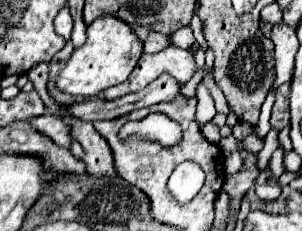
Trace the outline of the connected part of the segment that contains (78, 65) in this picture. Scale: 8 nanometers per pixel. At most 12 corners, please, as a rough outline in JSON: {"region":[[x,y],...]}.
{"region":[[114,16],[86,28],[56,78],[92,98],[128,80],[142,42]]}

